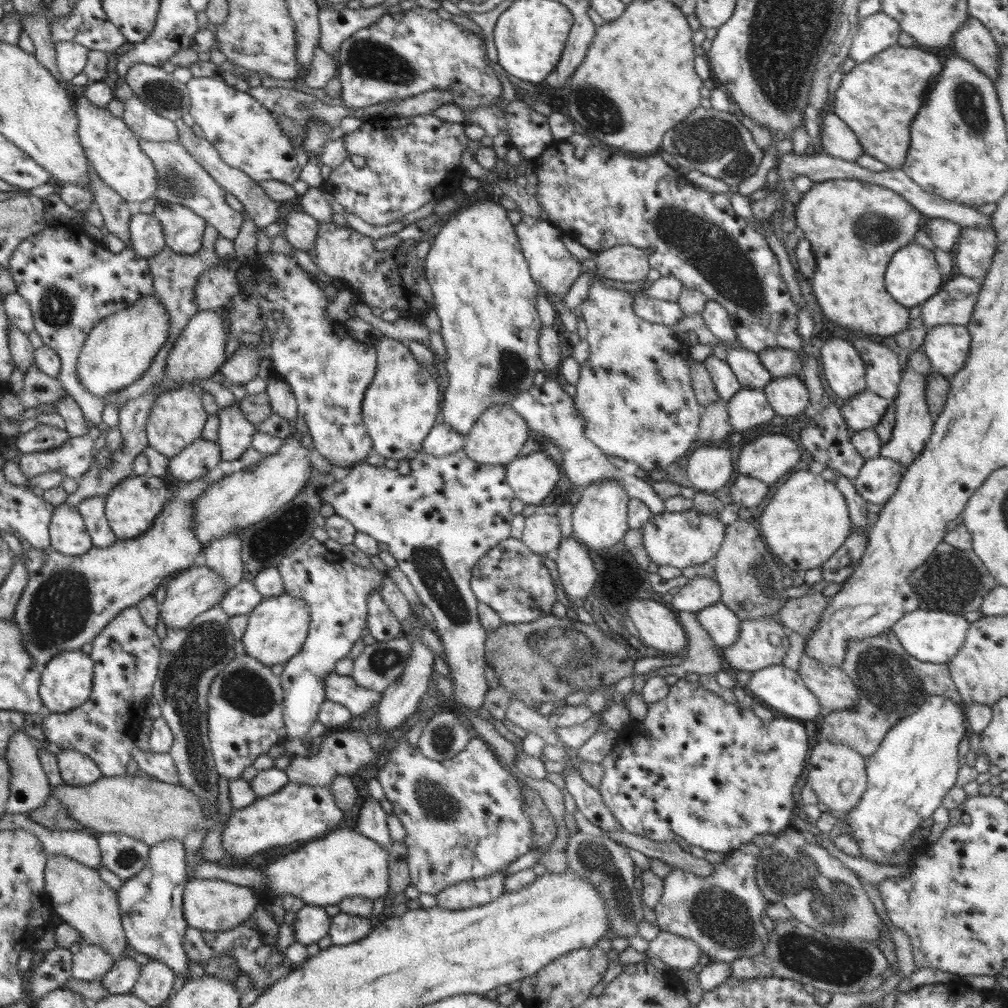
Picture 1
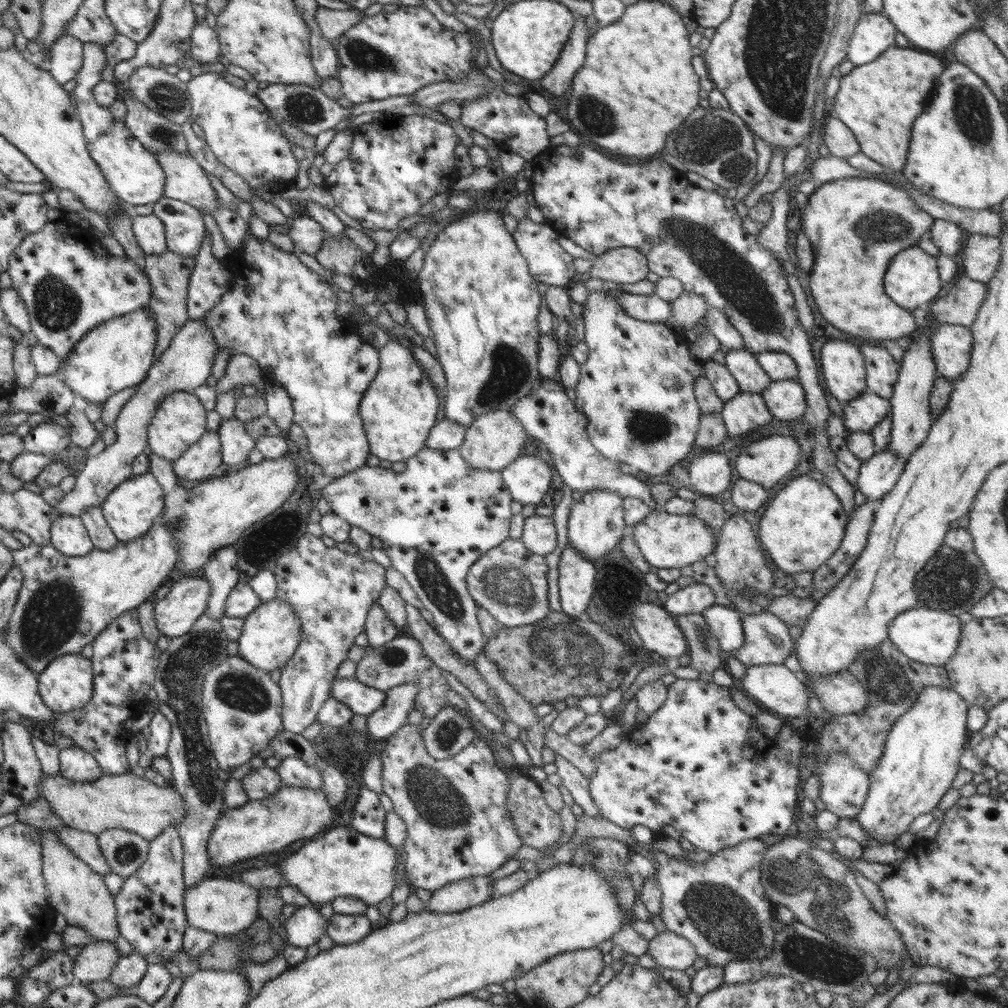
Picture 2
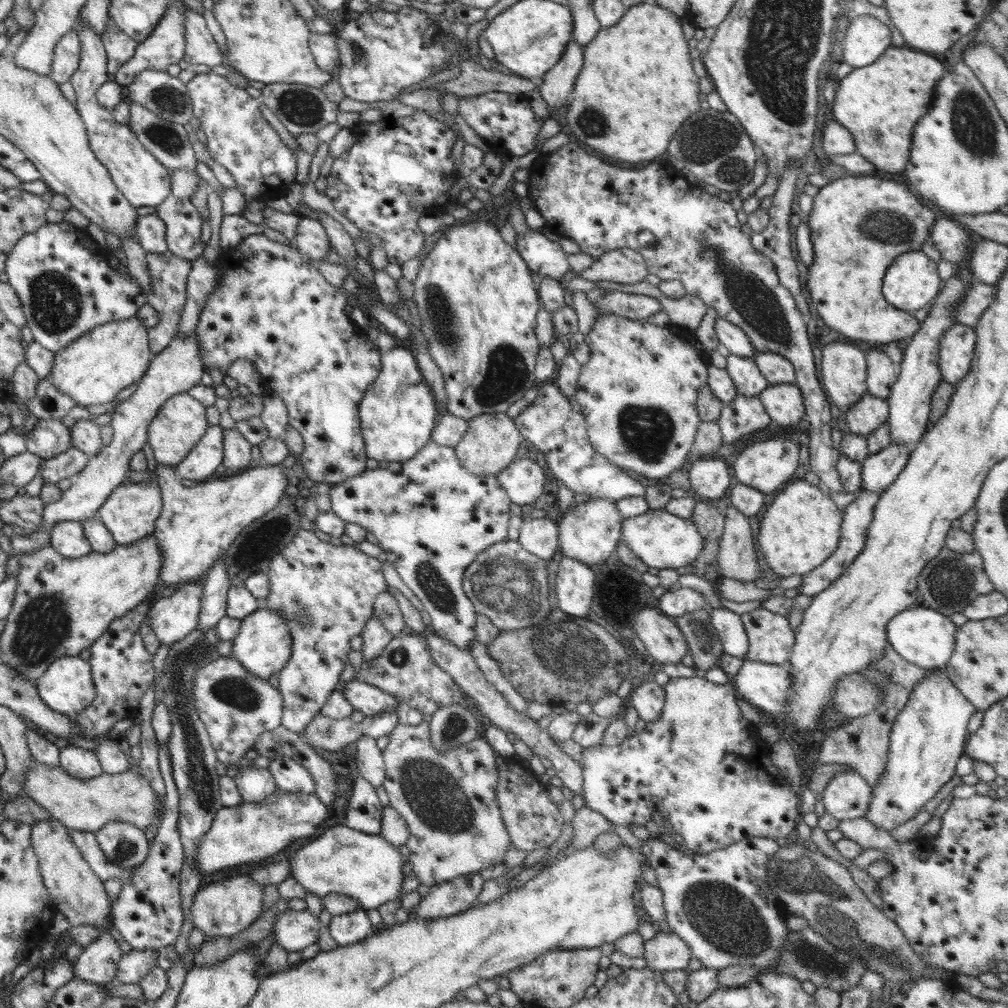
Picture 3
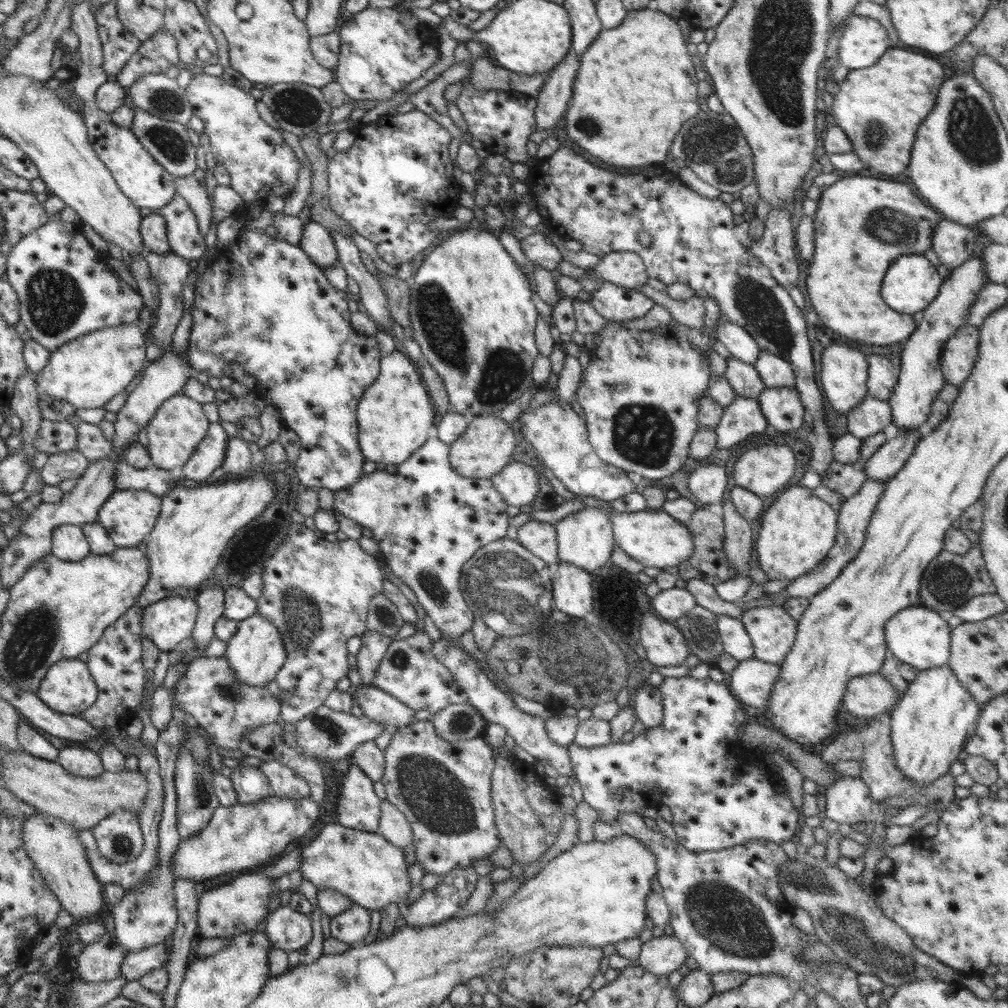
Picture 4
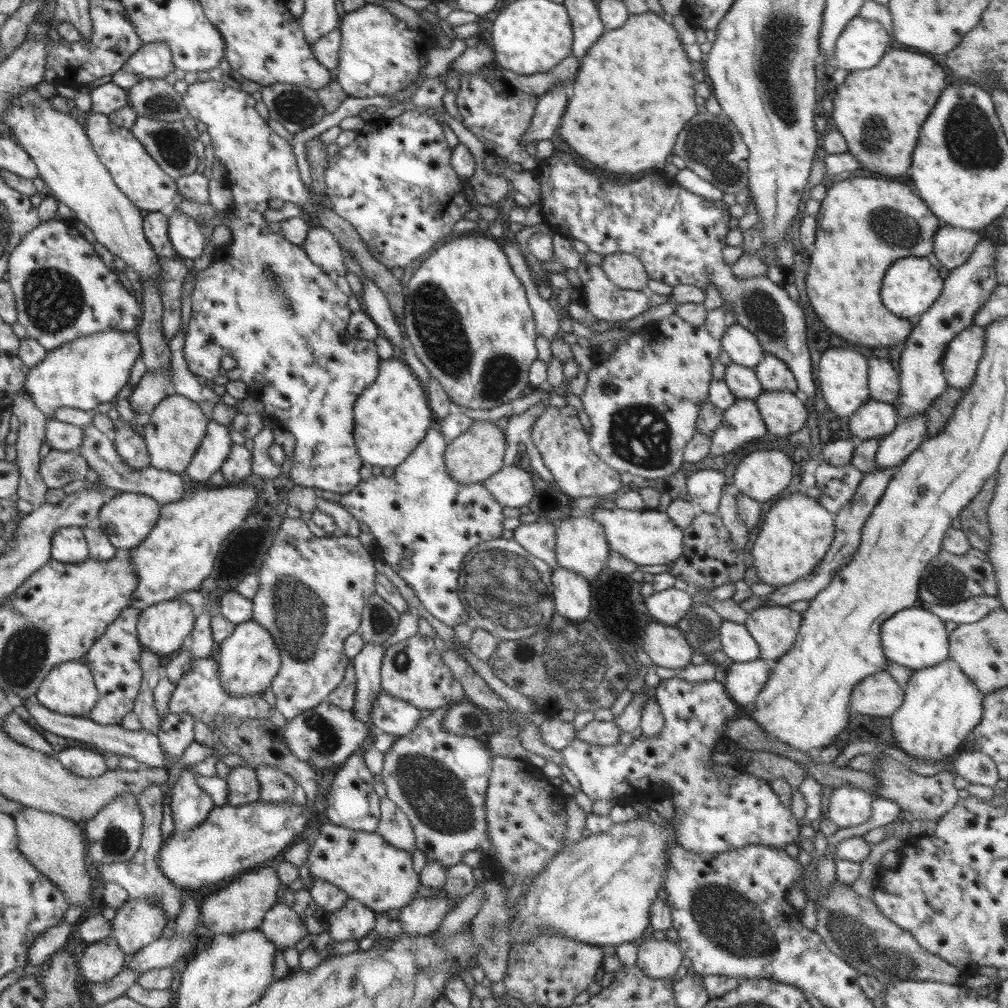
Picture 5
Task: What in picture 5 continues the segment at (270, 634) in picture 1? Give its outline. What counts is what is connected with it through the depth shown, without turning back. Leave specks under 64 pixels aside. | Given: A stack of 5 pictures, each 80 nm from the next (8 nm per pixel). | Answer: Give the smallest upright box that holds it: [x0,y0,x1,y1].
[218,619,281,697]

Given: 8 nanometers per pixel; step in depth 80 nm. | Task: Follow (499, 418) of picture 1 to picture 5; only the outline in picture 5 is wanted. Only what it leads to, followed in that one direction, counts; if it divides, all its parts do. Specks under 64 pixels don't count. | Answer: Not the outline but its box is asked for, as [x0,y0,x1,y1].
[444,420,506,484]

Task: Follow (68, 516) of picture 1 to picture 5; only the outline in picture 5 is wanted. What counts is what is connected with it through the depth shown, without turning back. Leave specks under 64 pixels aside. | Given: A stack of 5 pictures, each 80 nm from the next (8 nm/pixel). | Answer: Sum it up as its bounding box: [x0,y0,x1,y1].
[50,527,90,563]

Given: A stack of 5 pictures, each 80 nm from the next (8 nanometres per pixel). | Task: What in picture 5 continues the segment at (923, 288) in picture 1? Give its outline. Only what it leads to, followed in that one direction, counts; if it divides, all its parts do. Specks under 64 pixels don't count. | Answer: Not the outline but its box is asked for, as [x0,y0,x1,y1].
[881,257,944,319]

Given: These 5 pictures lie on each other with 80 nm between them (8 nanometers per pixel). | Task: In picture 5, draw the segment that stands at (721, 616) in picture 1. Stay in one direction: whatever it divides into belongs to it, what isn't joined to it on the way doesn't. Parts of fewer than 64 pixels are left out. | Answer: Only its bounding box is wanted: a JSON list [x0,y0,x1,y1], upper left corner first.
[719,619,760,662]

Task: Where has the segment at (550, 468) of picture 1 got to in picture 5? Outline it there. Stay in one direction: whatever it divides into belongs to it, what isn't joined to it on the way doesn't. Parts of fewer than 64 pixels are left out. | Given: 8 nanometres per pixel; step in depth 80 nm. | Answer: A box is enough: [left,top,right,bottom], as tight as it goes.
[483,465,534,509]

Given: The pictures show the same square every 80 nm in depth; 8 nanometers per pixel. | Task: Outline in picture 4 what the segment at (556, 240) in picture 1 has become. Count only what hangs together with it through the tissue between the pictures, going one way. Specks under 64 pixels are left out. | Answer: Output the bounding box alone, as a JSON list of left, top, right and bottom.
[519,233,563,274]

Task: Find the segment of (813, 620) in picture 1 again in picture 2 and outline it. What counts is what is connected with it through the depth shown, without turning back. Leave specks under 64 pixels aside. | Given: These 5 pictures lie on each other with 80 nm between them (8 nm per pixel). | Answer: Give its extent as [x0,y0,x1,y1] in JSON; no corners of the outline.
[767,593,817,628]

